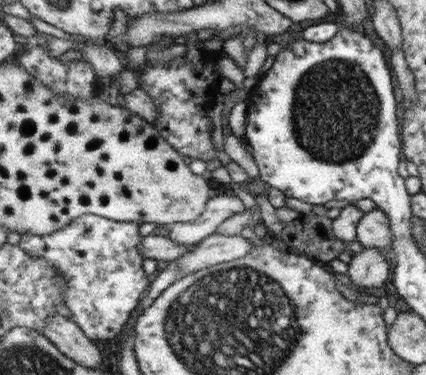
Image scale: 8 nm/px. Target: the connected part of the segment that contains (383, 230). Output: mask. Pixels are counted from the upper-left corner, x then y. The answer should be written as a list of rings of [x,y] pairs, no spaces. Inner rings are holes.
[[[376,208],[364,212],[363,217],[356,223],[354,240],[363,248],[375,248],[388,261],[394,263],[393,231],[390,230],[385,211]]]

